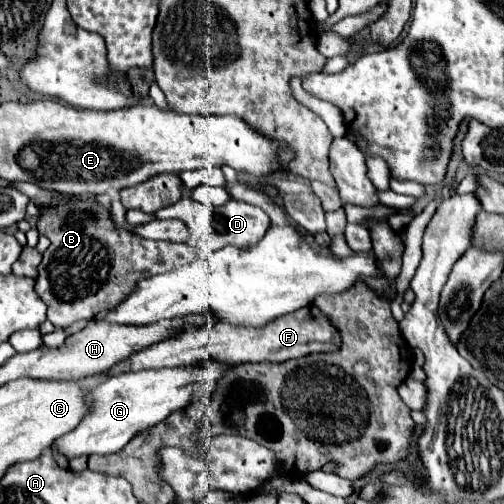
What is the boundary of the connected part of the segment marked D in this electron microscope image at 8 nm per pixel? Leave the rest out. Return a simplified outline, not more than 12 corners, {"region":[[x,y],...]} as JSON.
{"region":[[189,195],[159,209],[179,219],[187,247],[205,257],[225,245],[251,249],[269,229],[263,209],[229,201],[203,205]]}

